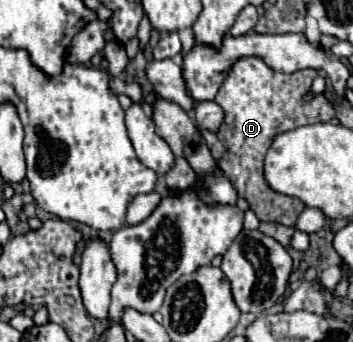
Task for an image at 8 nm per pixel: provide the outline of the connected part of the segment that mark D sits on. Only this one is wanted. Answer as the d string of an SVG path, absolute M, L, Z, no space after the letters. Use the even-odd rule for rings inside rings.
M240 58L228 78L224 80L222 88L216 94L216 102L224 108L226 116L218 130L218 138L222 138L226 152L220 160L220 168L238 188L238 196L244 198L250 208L256 212L260 220L278 222L284 226L294 226L300 212L306 208L304 202L298 198L276 194L268 182L264 182L264 154L268 146L276 138L276 134L294 130L298 126L316 124L316 122L334 122L336 112L334 106L326 100L324 94L314 94L310 102L306 102L306 94L312 92L310 84L316 78L316 70L306 68L292 74L274 72L266 66L260 58Z

